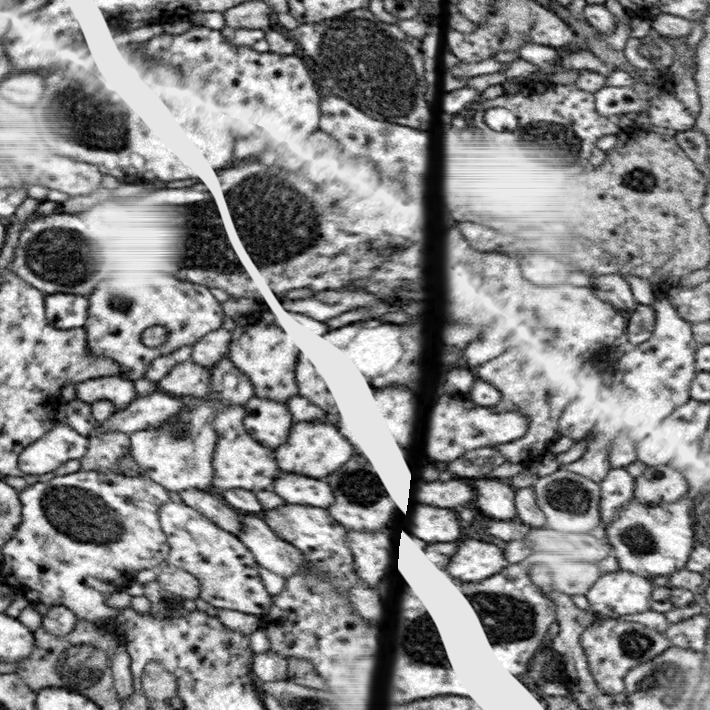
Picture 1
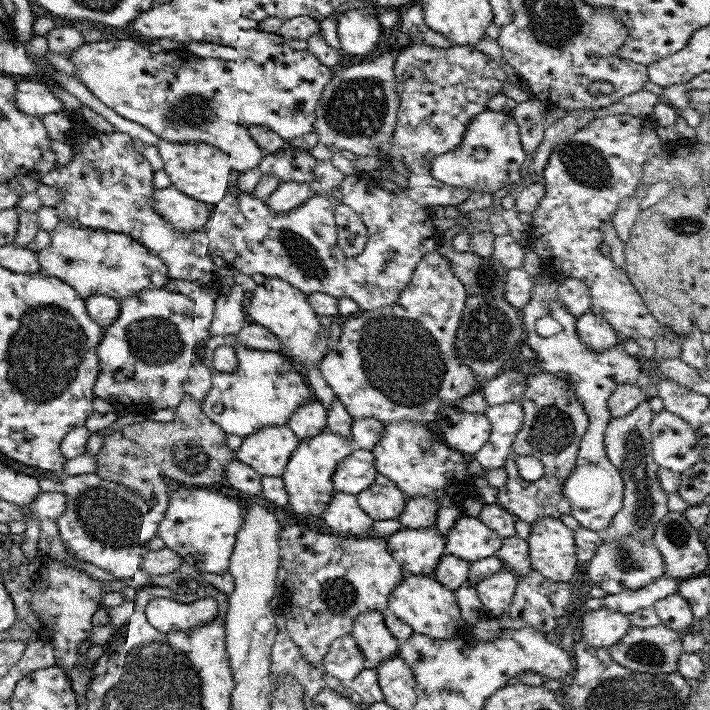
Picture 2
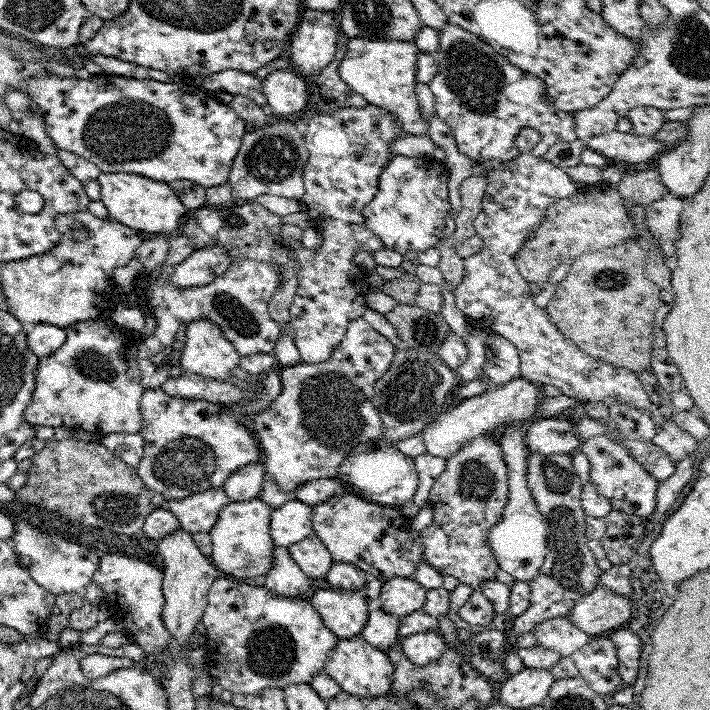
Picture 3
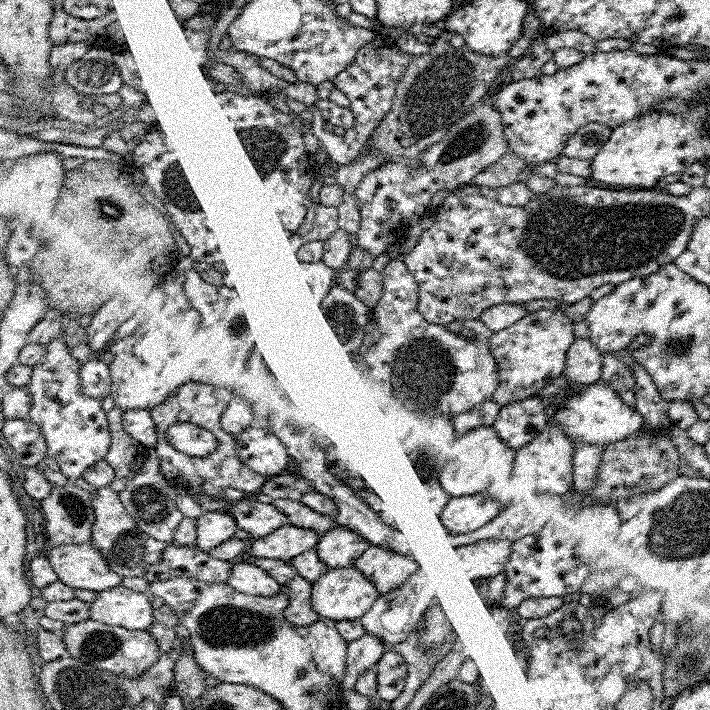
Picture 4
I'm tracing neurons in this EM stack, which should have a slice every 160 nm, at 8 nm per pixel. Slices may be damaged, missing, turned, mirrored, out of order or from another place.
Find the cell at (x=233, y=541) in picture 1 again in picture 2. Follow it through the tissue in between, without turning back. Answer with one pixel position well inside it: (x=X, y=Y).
(x=200, y=524)

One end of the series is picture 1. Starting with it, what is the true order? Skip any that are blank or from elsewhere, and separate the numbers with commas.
1, 4, 2, 3

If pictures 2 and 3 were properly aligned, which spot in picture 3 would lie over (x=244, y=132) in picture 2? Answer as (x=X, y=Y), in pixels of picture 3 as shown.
(x=170, y=186)

